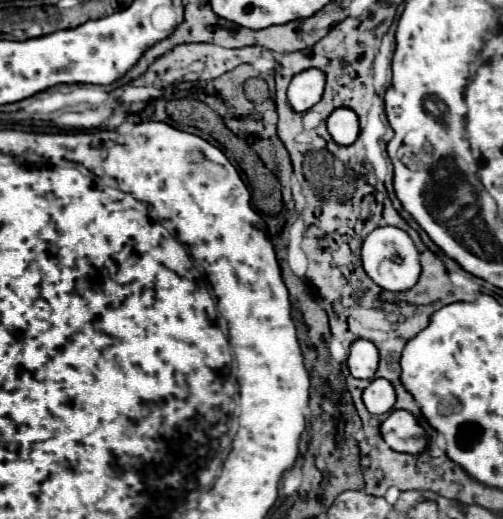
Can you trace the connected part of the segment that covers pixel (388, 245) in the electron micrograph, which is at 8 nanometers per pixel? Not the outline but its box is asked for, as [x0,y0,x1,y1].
[361,227,421,291]

